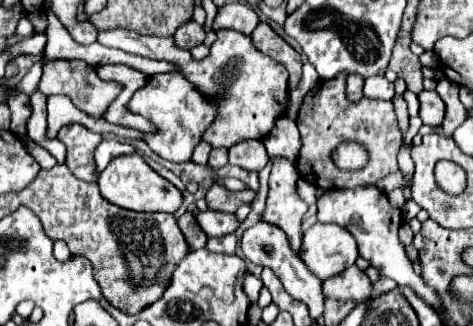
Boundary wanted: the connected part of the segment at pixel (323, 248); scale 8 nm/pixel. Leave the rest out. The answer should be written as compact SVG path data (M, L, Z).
M315 223L303 233L299 257L311 273L325 281L355 263L357 243L351 233L339 225Z

